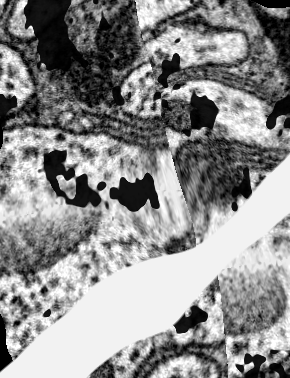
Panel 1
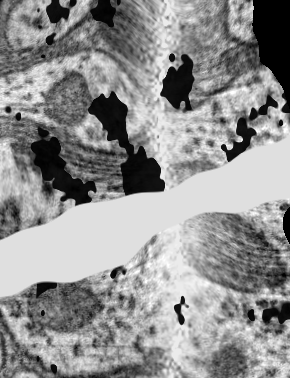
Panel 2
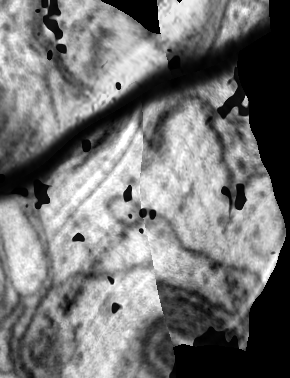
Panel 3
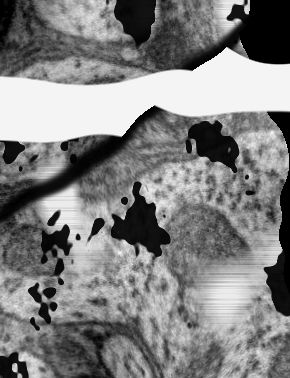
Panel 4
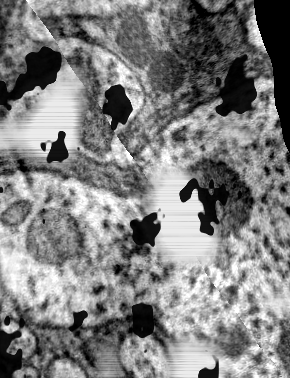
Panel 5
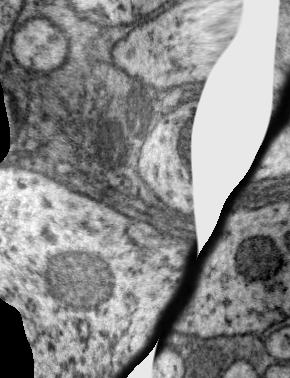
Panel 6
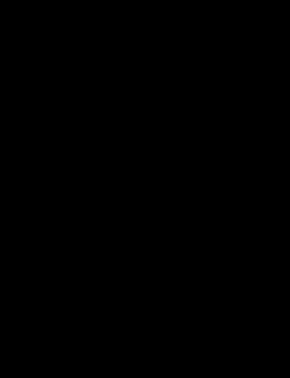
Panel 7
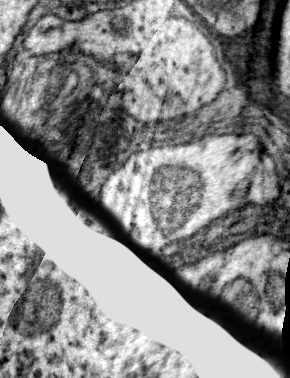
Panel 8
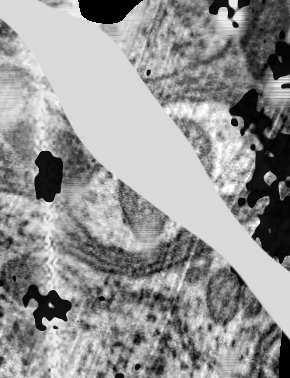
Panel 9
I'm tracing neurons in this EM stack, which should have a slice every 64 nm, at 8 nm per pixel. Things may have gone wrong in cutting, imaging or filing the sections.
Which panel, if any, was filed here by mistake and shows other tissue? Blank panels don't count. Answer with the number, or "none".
3

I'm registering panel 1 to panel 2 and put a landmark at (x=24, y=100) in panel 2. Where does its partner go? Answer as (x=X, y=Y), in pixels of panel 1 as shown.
(x=226, y=122)

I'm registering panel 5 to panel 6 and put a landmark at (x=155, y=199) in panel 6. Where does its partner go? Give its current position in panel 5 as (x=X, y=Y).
(x=134, y=126)

